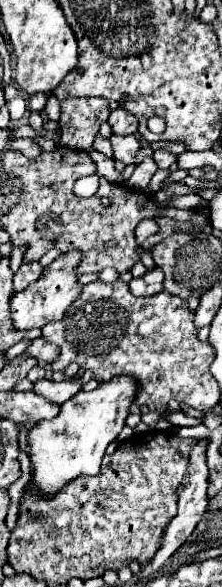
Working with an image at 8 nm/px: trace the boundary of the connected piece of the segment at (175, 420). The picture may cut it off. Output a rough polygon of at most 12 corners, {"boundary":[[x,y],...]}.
{"boundary":[[181,410],[169,416],[173,426],[199,426],[201,418],[191,418]]}

